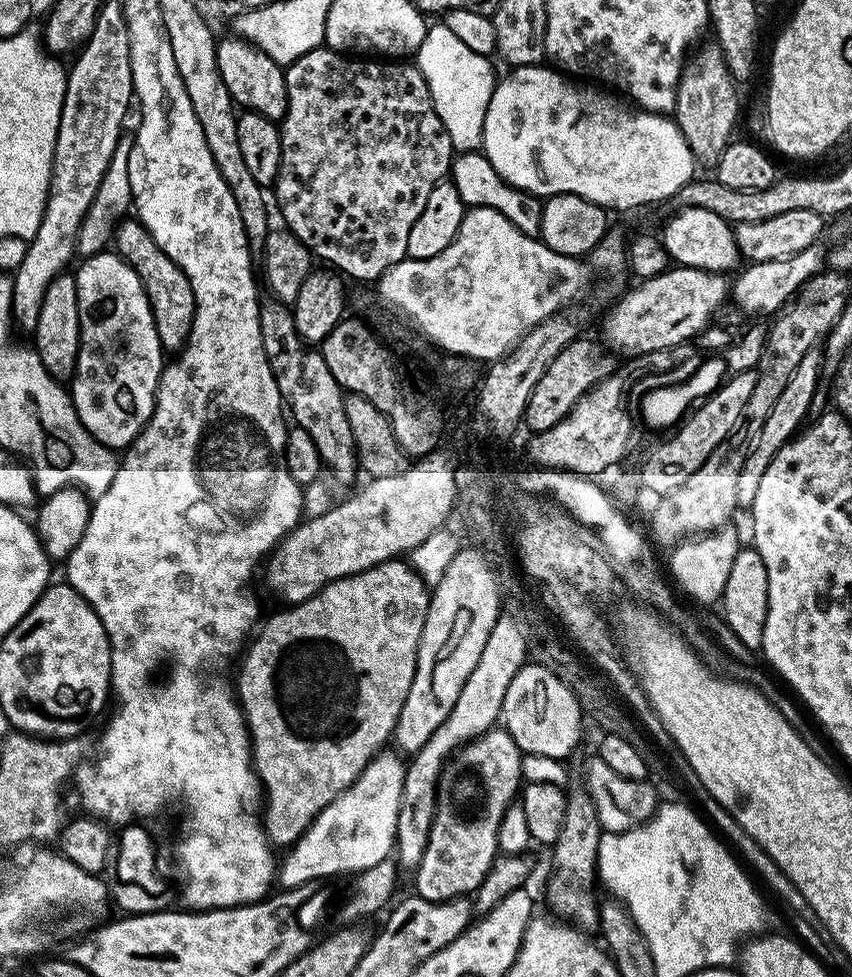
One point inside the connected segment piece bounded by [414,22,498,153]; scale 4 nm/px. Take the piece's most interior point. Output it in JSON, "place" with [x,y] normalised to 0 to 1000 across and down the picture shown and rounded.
{"place":[541,85]}

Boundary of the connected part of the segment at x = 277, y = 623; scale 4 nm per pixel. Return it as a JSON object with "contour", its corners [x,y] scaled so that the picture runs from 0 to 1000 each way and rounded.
{"contour":[[[469,571],[454,573],[425,588],[387,596],[359,616],[335,621],[332,623],[335,626],[322,627],[315,636],[311,634],[299,644],[298,650],[290,656],[281,672],[282,689],[278,690],[277,696],[275,695],[275,707],[278,716],[282,718],[282,725],[286,728],[286,738],[291,741],[291,756],[296,758],[296,780],[300,783],[300,792],[308,803],[310,851],[313,852],[315,859],[320,865],[346,865],[358,850],[366,844],[371,834],[383,825],[387,825],[392,817],[400,815],[423,795],[425,788],[434,781],[438,774],[452,765],[453,757],[461,756],[465,740],[477,719],[477,710],[481,710],[481,698],[486,698],[491,661],[495,641],[500,637],[504,613],[504,599],[499,598],[482,576]]]}

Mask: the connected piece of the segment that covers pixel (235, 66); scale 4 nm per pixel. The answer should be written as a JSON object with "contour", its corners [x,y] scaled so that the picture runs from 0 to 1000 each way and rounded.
{"contour":[[[269,35],[264,41],[259,40],[255,44],[254,58],[261,84],[265,84],[265,92],[283,112],[302,115],[325,125],[332,123],[338,112],[338,93],[331,67],[322,63],[317,55],[312,55],[292,41],[276,35]]]}

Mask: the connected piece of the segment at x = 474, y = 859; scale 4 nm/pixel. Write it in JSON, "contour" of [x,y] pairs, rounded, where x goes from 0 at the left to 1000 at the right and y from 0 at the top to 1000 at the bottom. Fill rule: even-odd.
{"contour":[[[579,743],[558,757],[541,762],[516,789],[512,832],[500,862],[500,874],[486,890],[487,916],[513,925],[558,914],[585,875],[585,845],[589,833],[613,807],[609,764],[590,744]]]}

